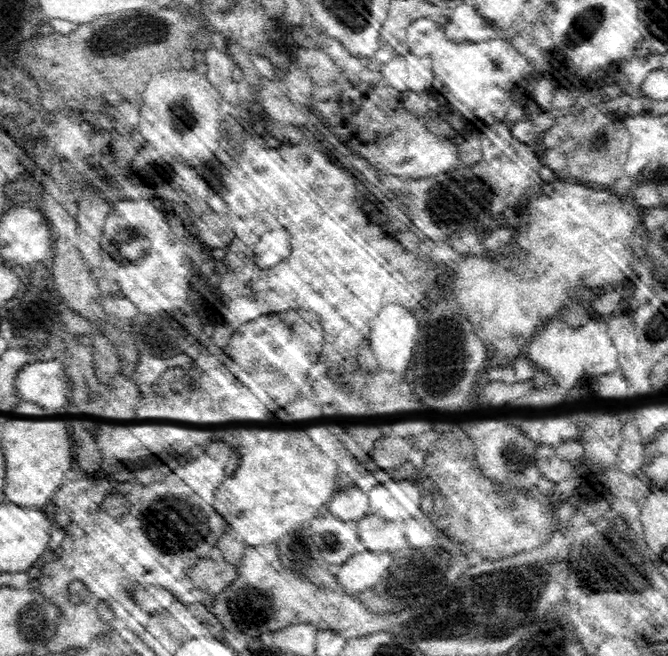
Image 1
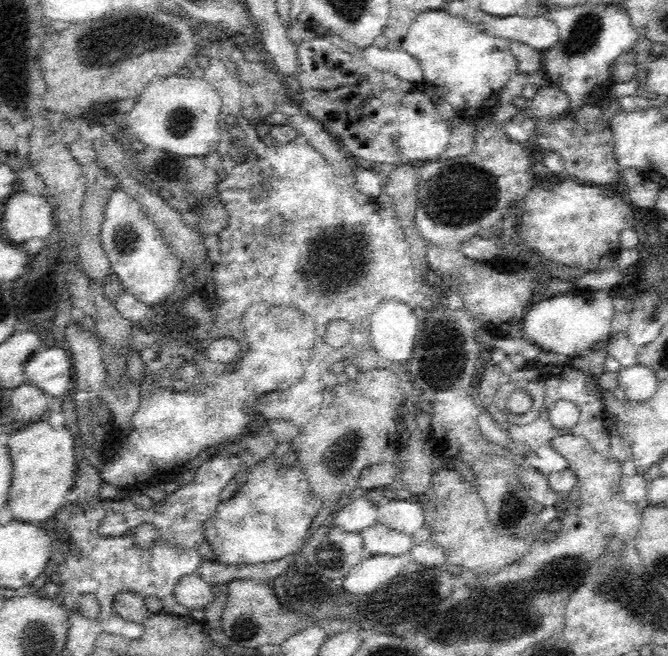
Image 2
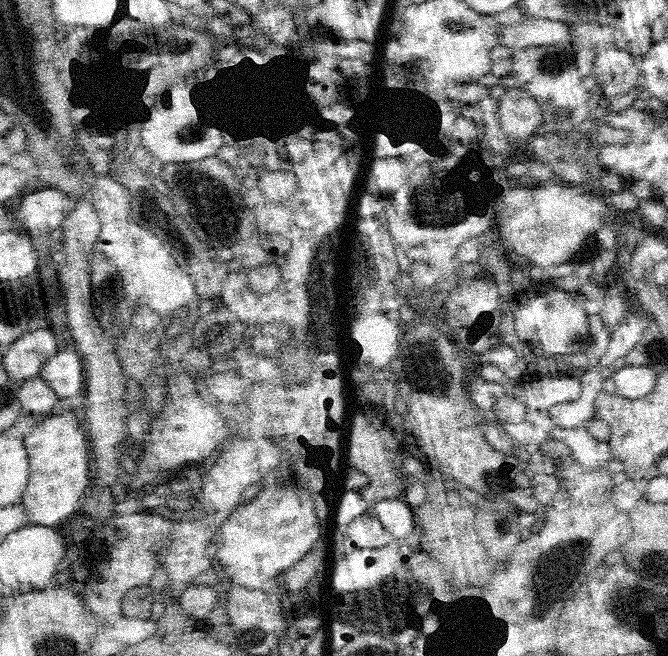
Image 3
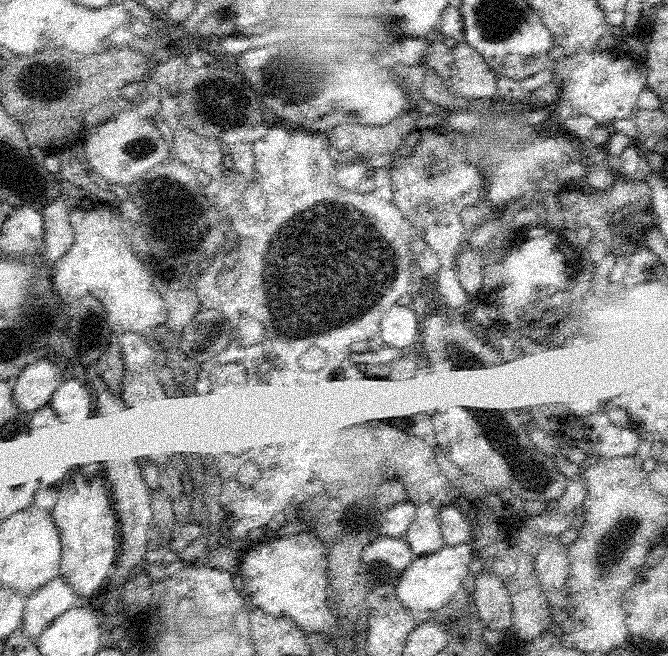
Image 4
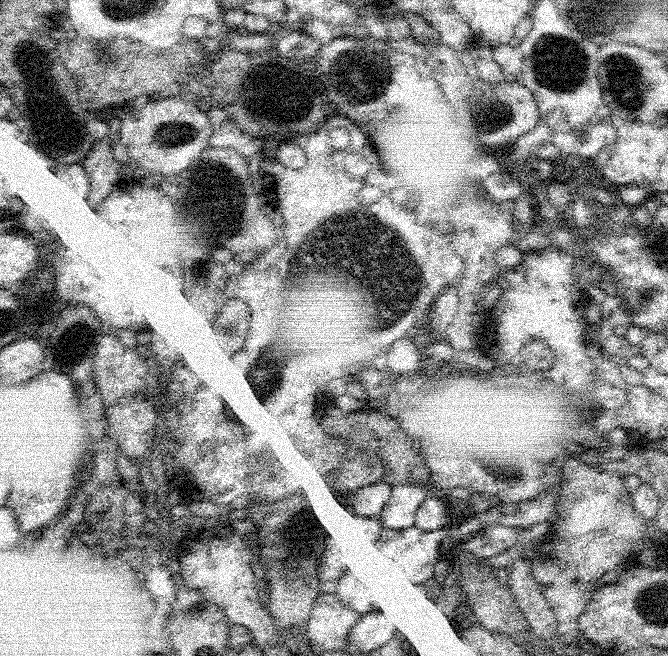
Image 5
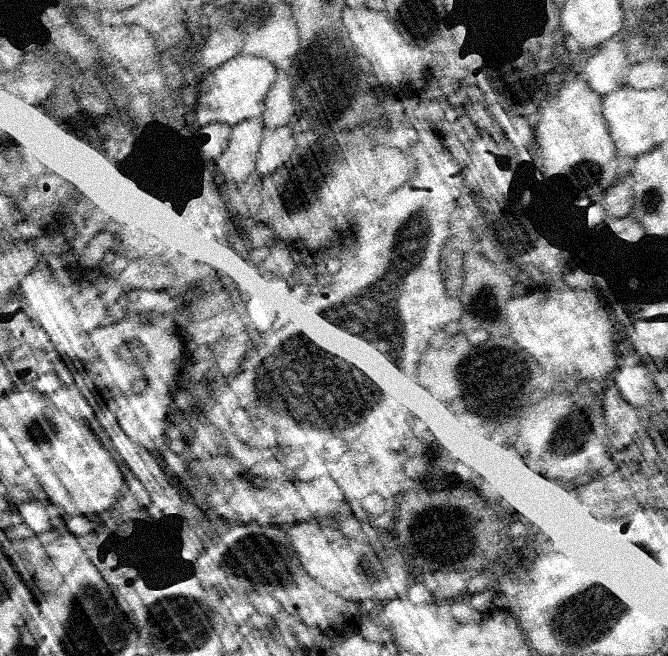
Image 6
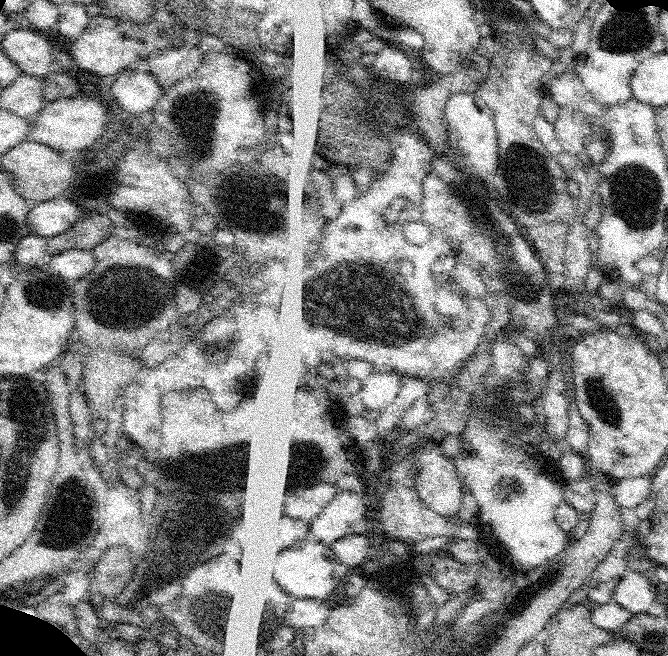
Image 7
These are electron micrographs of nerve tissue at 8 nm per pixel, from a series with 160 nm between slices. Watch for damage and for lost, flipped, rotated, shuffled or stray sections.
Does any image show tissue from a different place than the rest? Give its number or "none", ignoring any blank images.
none

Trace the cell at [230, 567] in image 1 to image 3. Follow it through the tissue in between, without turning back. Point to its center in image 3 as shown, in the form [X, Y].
[197, 601]

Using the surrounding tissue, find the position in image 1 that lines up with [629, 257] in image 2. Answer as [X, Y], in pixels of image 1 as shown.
[629, 271]

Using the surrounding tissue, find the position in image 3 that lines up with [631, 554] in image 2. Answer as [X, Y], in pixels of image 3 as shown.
[625, 553]

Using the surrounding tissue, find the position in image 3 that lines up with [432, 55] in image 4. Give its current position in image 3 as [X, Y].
[462, 96]

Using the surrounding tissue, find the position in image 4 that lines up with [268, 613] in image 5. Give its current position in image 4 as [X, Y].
[331, 623]

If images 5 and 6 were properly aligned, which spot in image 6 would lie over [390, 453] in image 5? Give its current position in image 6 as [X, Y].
[262, 203]

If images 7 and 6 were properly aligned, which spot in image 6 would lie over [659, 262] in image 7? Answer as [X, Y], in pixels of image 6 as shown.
[119, 579]

